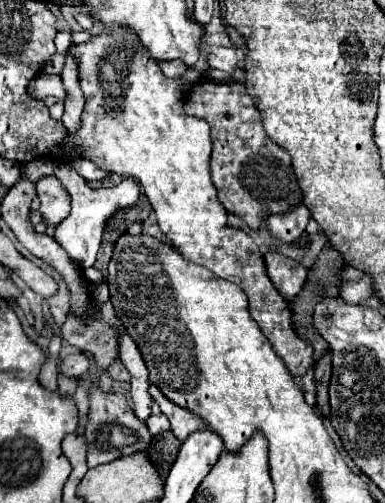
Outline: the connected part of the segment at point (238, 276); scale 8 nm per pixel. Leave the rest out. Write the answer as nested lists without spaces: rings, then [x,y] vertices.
[[[102,33],[88,43],[74,45],[72,53],[78,57],[80,87],[84,91],[86,105],[82,111],[82,125],[78,131],[66,135],[66,139],[62,141],[64,149],[76,151],[78,155],[86,157],[106,173],[136,179],[142,185],[150,205],[154,207],[158,225],[162,233],[170,239],[172,247],[186,261],[204,265],[214,275],[240,285],[248,295],[252,319],[262,327],[272,347],[280,351],[280,357],[288,363],[289,371],[296,377],[306,375],[306,371],[314,365],[312,347],[296,335],[292,327],[292,309],[288,307],[286,299],[278,293],[278,289],[272,285],[260,249],[242,229],[230,227],[226,223],[228,211],[218,201],[218,191],[210,177],[210,153],[212,153],[210,129],[206,121],[184,113],[184,97],[180,93],[180,81],[172,81],[166,75],[162,75],[158,63],[150,57],[144,45],[130,41],[122,43],[116,39],[116,35],[110,33]]]

